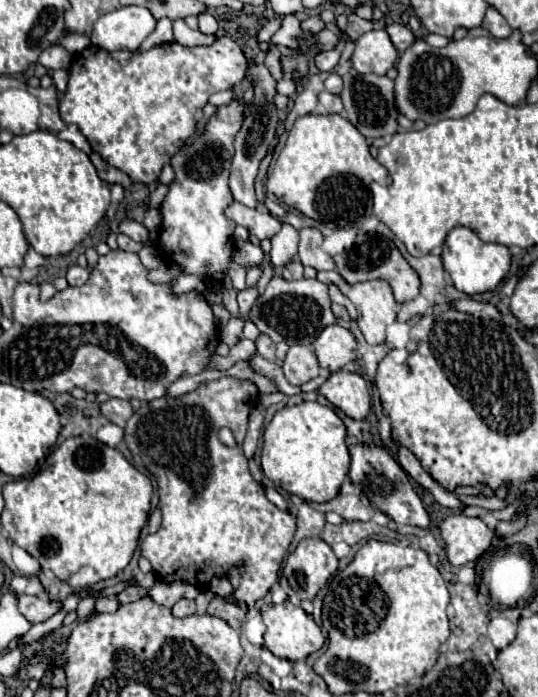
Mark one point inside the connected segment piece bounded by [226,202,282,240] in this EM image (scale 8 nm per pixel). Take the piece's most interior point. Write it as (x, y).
(261, 225)

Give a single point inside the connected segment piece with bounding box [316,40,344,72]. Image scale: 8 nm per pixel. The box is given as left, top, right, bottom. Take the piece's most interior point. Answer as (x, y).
(325, 62)

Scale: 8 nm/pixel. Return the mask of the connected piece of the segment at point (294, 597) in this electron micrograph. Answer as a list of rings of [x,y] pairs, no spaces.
[[[304,538],[288,556],[282,568],[280,586],[292,602],[312,600],[336,568],[338,558],[322,538]]]

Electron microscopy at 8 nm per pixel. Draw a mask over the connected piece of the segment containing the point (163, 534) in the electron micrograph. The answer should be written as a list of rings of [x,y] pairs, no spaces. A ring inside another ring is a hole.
[[[220,376],[218,380],[210,380],[210,382],[200,382],[196,390],[192,392],[186,392],[184,396],[178,396],[178,398],[156,398],[152,402],[148,402],[146,406],[142,406],[136,414],[132,414],[132,418],[126,422],[126,434],[124,434],[124,440],[126,440],[126,446],[132,454],[140,456],[144,466],[148,468],[148,472],[156,478],[158,482],[158,494],[160,494],[160,512],[162,512],[162,524],[158,528],[156,534],[150,534],[146,536],[146,540],[142,542],[142,556],[152,564],[154,572],[166,580],[166,582],[172,582],[172,580],[186,580],[194,586],[206,586],[210,582],[210,578],[214,576],[226,576],[226,572],[238,564],[244,564],[244,570],[242,570],[242,582],[240,582],[240,588],[236,590],[236,596],[238,600],[244,600],[246,604],[254,604],[258,598],[264,598],[268,594],[268,590],[272,588],[272,584],[278,580],[278,568],[284,560],[284,554],[288,552],[288,546],[294,538],[294,532],[296,532],[296,520],[290,512],[284,512],[280,508],[276,508],[268,498],[266,494],[262,492],[260,484],[250,476],[250,470],[248,470],[248,460],[242,452],[242,440],[246,436],[246,430],[248,430],[248,414],[250,414],[250,408],[252,404],[258,402],[258,388],[252,380],[240,380],[240,378],[232,378],[232,376]],[[220,428],[230,428],[234,438],[236,438],[236,448],[230,448],[230,446],[224,446],[220,440],[218,440],[218,430]]]

